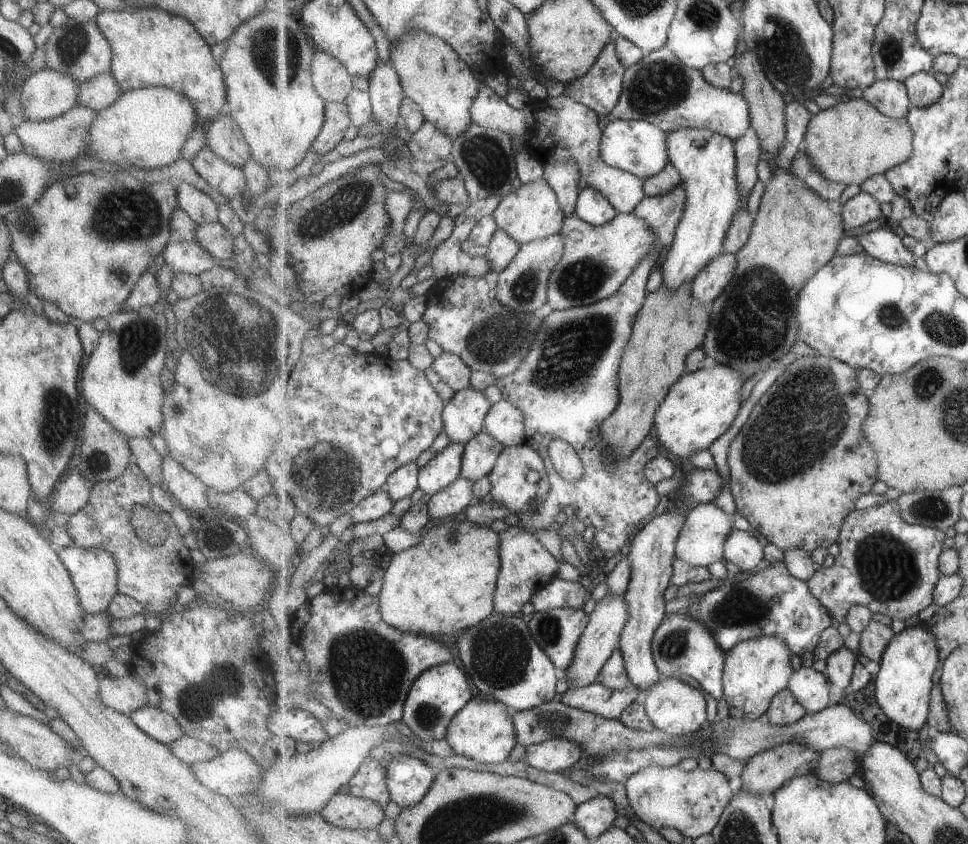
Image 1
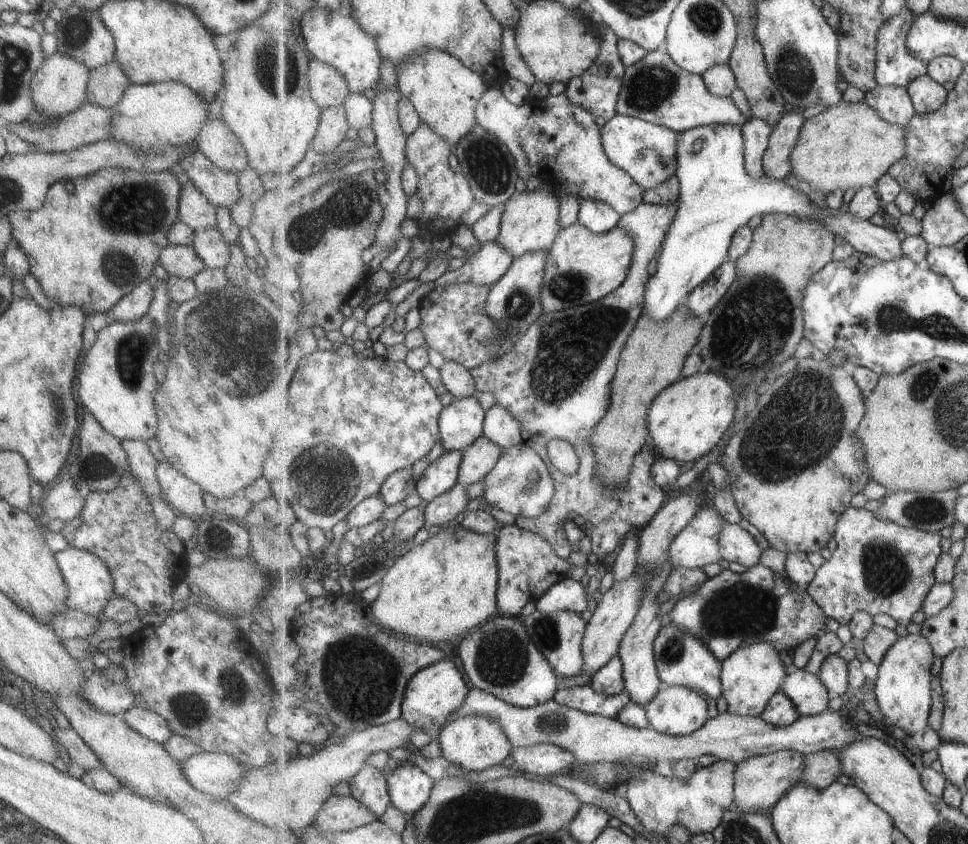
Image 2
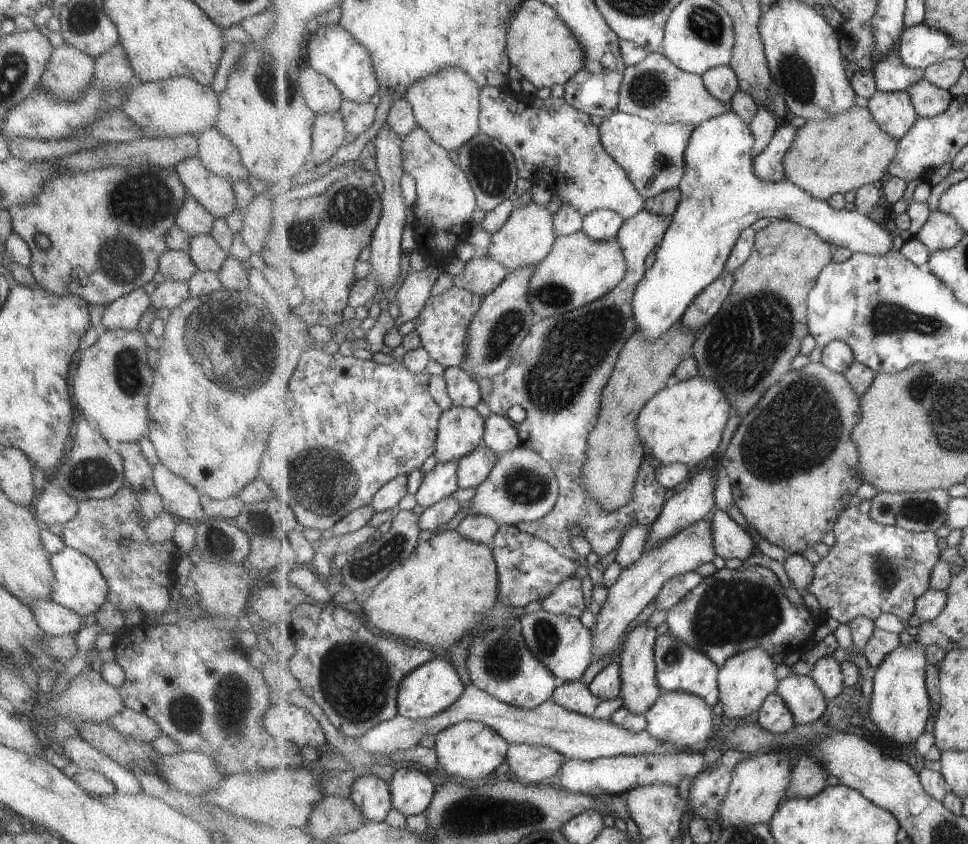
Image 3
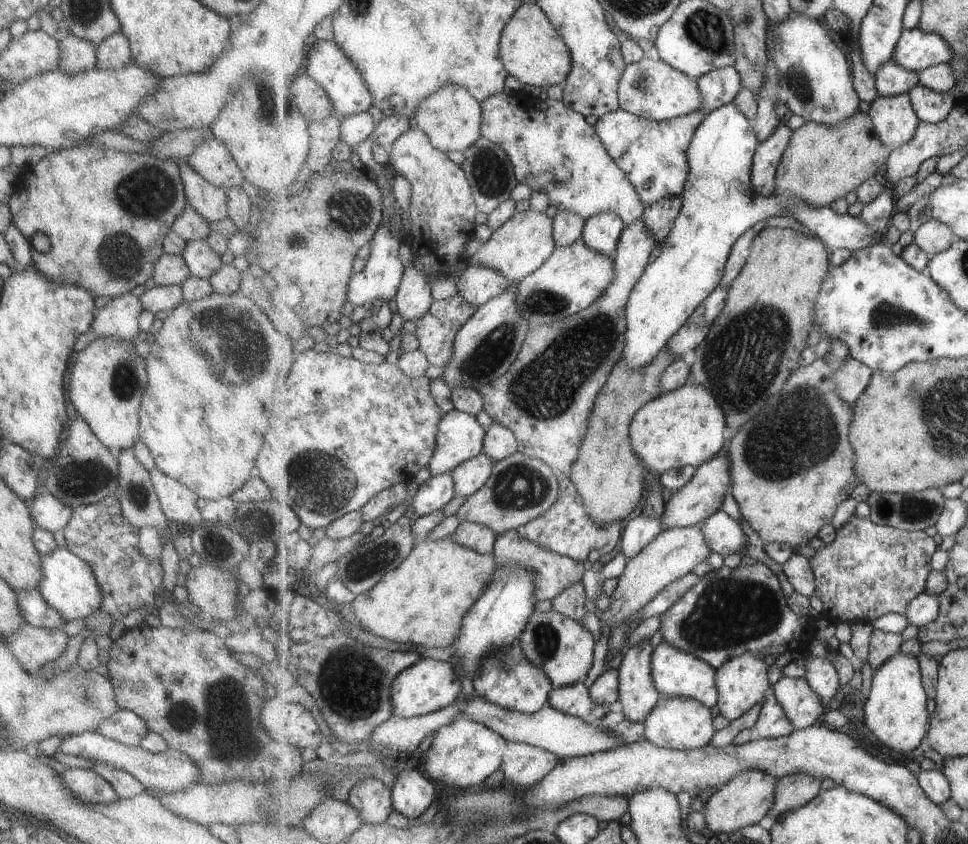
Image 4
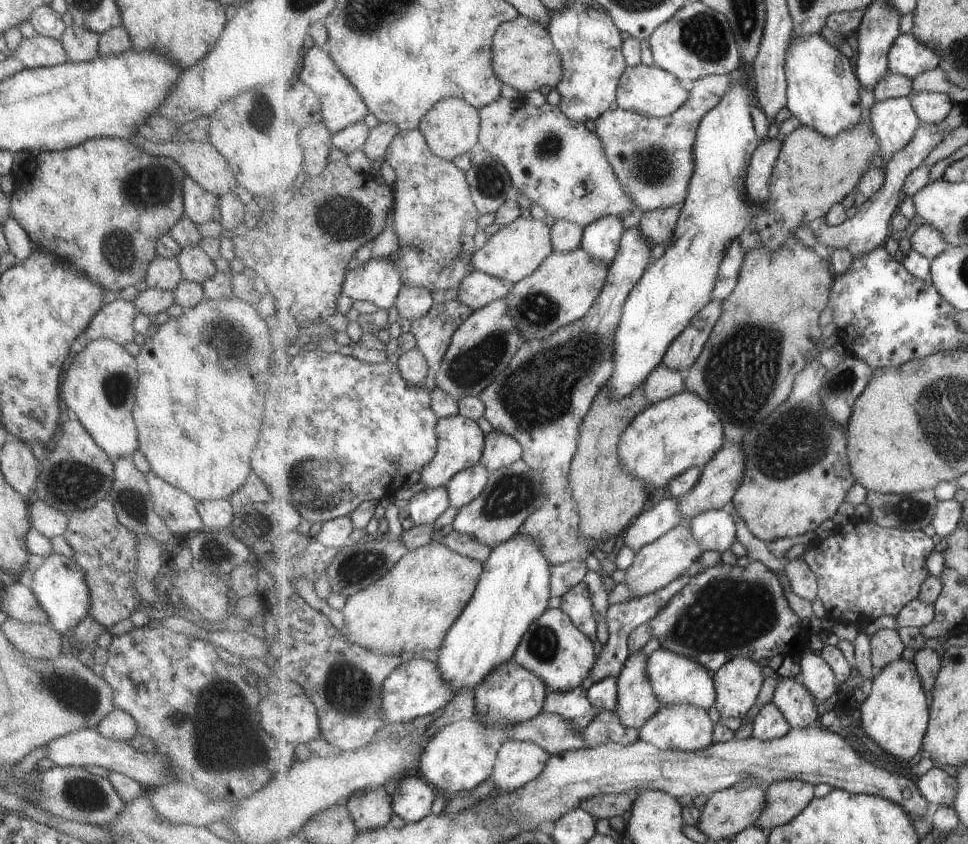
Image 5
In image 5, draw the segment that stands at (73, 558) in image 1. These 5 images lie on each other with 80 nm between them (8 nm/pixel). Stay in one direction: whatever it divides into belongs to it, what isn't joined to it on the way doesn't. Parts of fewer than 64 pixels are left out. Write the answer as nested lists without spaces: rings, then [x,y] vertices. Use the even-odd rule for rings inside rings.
[[[52,552],[50,555],[42,558],[40,565],[35,568],[31,576],[29,590],[39,604],[39,610],[43,610],[51,630],[57,634],[63,635],[69,628],[75,627],[81,618],[86,617],[87,608],[89,608],[89,594],[87,586],[83,580],[84,572],[80,571],[77,563],[70,557],[59,555]]]

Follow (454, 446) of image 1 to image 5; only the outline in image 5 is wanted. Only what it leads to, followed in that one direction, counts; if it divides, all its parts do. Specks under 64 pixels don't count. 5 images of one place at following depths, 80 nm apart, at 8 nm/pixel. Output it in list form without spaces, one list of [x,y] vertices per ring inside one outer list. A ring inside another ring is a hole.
[[[446,486],[427,488],[414,494],[405,507],[409,511],[409,525],[431,526],[450,506]]]

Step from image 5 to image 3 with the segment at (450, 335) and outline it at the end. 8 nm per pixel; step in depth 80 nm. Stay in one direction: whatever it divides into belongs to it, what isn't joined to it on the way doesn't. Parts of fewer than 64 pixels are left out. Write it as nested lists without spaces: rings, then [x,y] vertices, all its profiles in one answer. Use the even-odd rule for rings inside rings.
[[[455,286],[442,295],[430,296],[427,300],[425,310],[417,319],[415,331],[422,338],[422,344],[429,351],[432,360],[441,364],[445,370],[451,367],[461,367],[464,364],[471,325],[483,301],[483,298],[470,290]]]

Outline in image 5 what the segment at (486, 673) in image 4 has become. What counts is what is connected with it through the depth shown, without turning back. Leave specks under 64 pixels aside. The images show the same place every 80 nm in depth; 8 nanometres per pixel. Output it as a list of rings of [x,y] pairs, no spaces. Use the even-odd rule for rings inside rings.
[[[513,659],[507,662],[507,666],[491,674],[491,678],[487,678],[487,682],[479,686],[479,690],[474,692],[474,695],[475,717],[487,725],[487,728],[503,731],[507,726],[535,719],[545,707],[548,688],[539,676],[529,672],[527,668],[521,668],[521,664],[517,666],[517,662]]]

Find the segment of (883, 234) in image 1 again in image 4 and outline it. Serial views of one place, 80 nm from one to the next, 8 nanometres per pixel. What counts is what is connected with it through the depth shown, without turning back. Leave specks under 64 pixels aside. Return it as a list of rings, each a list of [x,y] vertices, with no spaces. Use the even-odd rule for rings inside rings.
[[[735,102],[710,112],[695,131],[687,151],[690,173],[685,192],[682,194],[683,206],[679,216],[675,219],[669,236],[661,243],[660,255],[646,268],[642,280],[634,286],[626,306],[628,329],[622,359],[625,359],[632,369],[640,369],[654,361],[654,358],[679,332],[684,322],[687,322],[697,307],[705,302],[705,299],[722,283],[726,264],[735,242],[753,224],[758,226],[758,223],[773,215],[781,215],[787,206],[793,208],[790,210],[792,218],[813,235],[819,237],[827,245],[829,252],[849,248],[853,253],[857,253],[863,248],[885,243],[885,237],[879,238],[879,234],[875,234],[865,224],[861,215],[837,214],[831,207],[811,208],[799,197],[796,197],[795,193],[786,195],[775,190],[770,193],[757,192],[752,182],[752,166],[759,145],[759,140],[757,140],[755,131],[751,126],[751,119],[747,118],[742,110],[739,110]]]

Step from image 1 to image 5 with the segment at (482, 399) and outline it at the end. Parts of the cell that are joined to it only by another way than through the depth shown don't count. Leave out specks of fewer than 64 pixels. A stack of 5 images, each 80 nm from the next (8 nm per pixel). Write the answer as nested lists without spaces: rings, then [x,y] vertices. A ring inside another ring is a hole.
[[[460,413],[455,414],[455,416],[440,418],[438,423],[438,453],[435,454],[435,458],[425,466],[418,477],[427,488],[447,487],[451,480],[455,478],[455,474],[479,464],[482,461],[485,449],[485,434],[479,428],[479,424],[471,422],[471,418],[465,418]]]

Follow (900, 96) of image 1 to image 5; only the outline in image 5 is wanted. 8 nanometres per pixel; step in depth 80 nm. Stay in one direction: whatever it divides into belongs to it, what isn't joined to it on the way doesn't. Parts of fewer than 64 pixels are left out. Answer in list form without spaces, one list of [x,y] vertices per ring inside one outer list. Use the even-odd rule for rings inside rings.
[[[899,97],[883,102],[877,102],[870,109],[870,124],[875,136],[879,140],[879,148],[881,148],[880,156],[885,162],[891,161],[895,154],[905,149],[917,134],[917,130],[921,128],[922,121],[915,113],[909,97]]]

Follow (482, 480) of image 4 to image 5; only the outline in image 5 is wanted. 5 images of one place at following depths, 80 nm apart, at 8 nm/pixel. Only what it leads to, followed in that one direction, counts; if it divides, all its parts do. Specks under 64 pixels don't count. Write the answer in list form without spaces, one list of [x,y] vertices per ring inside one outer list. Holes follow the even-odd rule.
[[[483,462],[461,470],[455,474],[455,478],[447,486],[450,495],[450,506],[461,510],[463,506],[471,504],[475,498],[479,498],[487,488],[490,472],[483,466]]]

